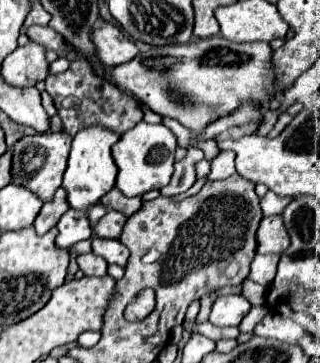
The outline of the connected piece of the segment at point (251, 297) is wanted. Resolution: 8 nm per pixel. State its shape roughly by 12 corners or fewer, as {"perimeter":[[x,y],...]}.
{"perimeter":[[249,278],[242,284],[242,295],[252,306],[266,302],[267,288]]}

